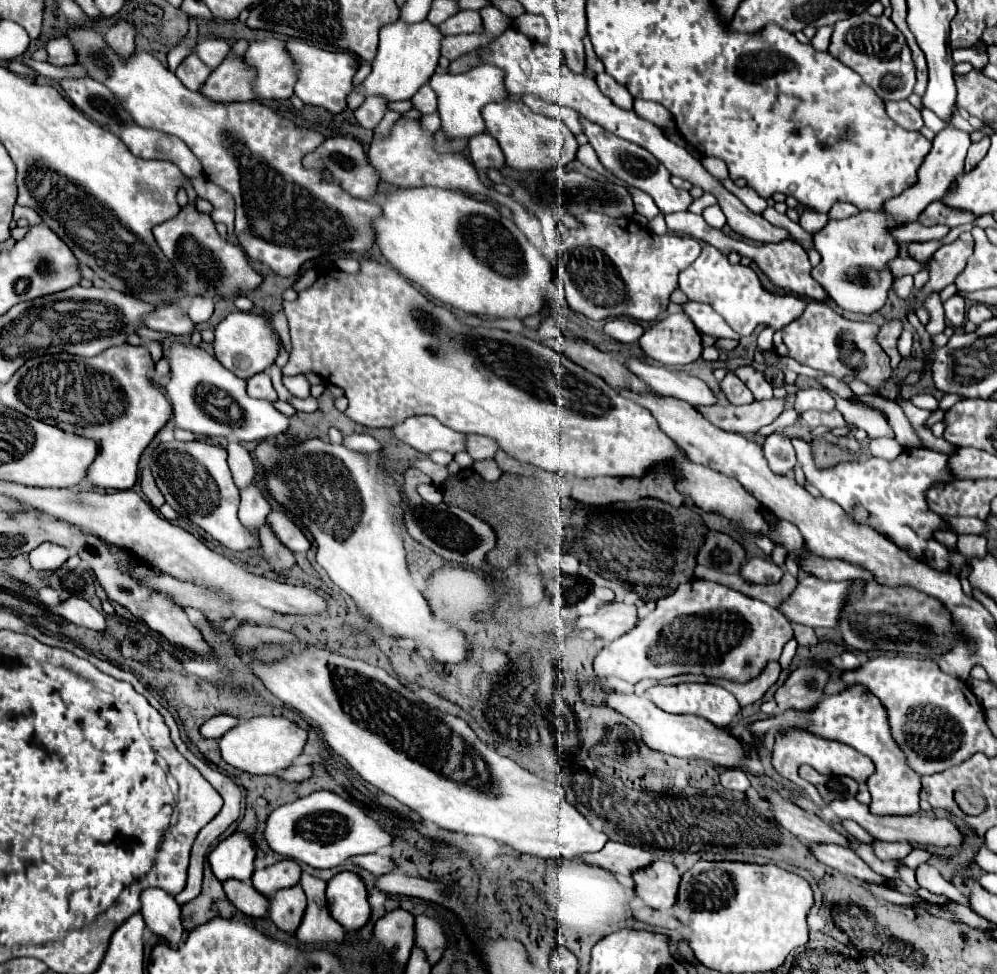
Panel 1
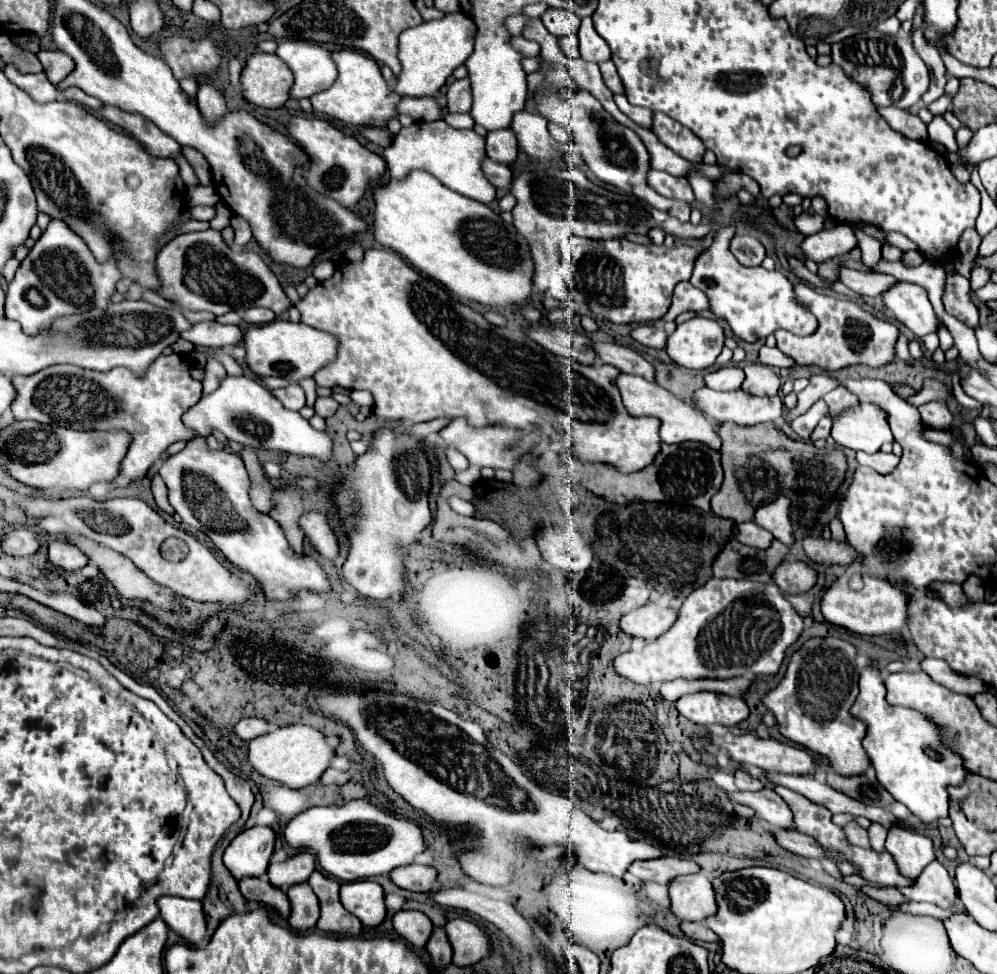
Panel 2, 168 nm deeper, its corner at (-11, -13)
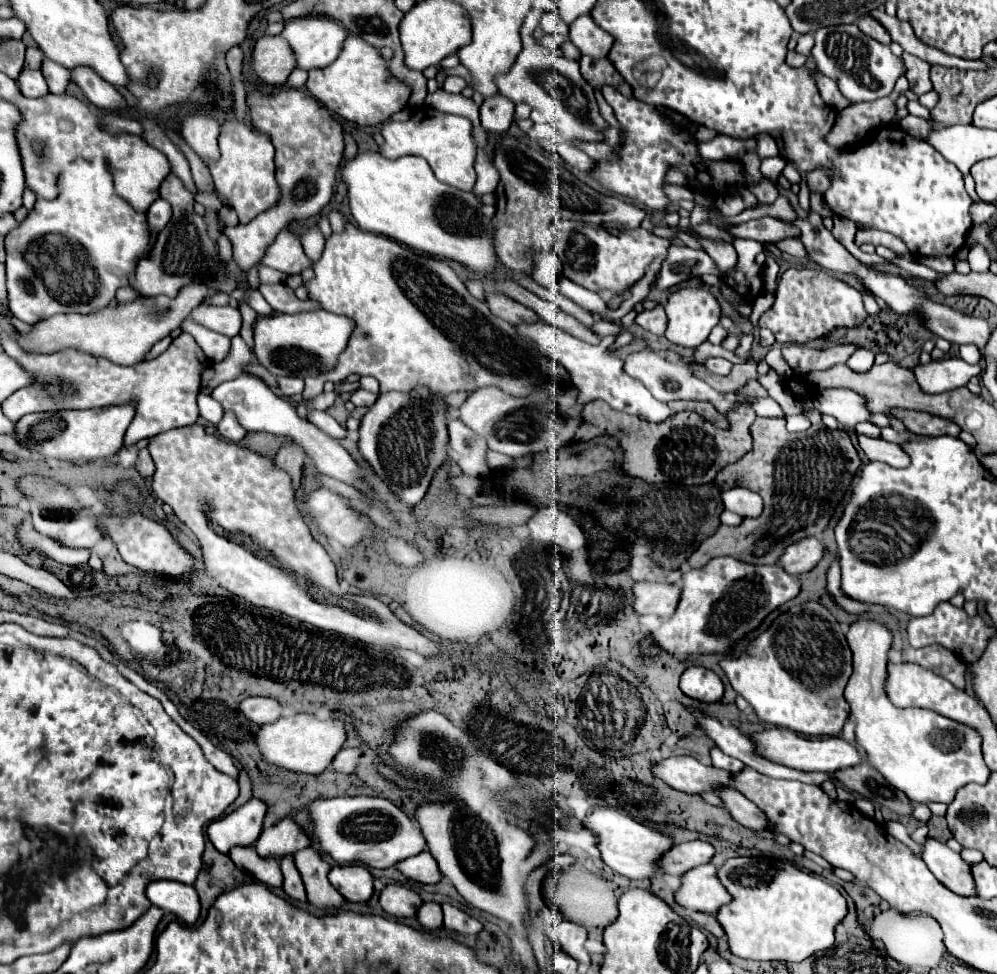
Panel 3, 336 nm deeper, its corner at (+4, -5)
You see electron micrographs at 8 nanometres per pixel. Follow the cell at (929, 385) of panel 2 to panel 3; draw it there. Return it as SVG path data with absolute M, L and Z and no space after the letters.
M941 358L925 366L915 366L913 372L925 392L947 392L965 386L973 376L981 374L981 368L961 358Z

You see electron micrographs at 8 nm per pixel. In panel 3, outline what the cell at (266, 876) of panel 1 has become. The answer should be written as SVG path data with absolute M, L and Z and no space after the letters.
M283 818L277 824L265 828L255 842L255 848L259 856L285 856L295 854L301 848L307 848L311 844L305 830L291 818Z

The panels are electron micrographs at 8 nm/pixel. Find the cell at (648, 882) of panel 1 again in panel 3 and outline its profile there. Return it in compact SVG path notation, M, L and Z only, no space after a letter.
M715 864L689 870L683 876L683 884L677 890L675 898L681 906L705 914L715 914L723 904L729 904L733 900L727 888L719 882Z

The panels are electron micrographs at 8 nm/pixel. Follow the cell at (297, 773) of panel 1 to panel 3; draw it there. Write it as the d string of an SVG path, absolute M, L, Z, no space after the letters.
M343 748L335 756L331 768L337 772L343 772L343 774L353 774L357 770L359 758L361 758L361 748Z

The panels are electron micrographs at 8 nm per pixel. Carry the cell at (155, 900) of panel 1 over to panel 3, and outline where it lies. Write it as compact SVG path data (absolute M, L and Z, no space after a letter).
M155 880L147 886L147 898L153 906L175 914L183 924L193 924L199 918L199 896L189 884L175 880Z

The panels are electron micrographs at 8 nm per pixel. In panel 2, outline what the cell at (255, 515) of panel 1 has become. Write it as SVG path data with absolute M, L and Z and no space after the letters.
M244 448L240 452L244 464L246 464L246 470L248 470L248 476L252 480L252 488L250 488L250 500L254 504L254 508L260 512L260 514L270 514L270 506L272 506L272 484L268 482L262 466L258 464L256 460L256 454L252 448Z

